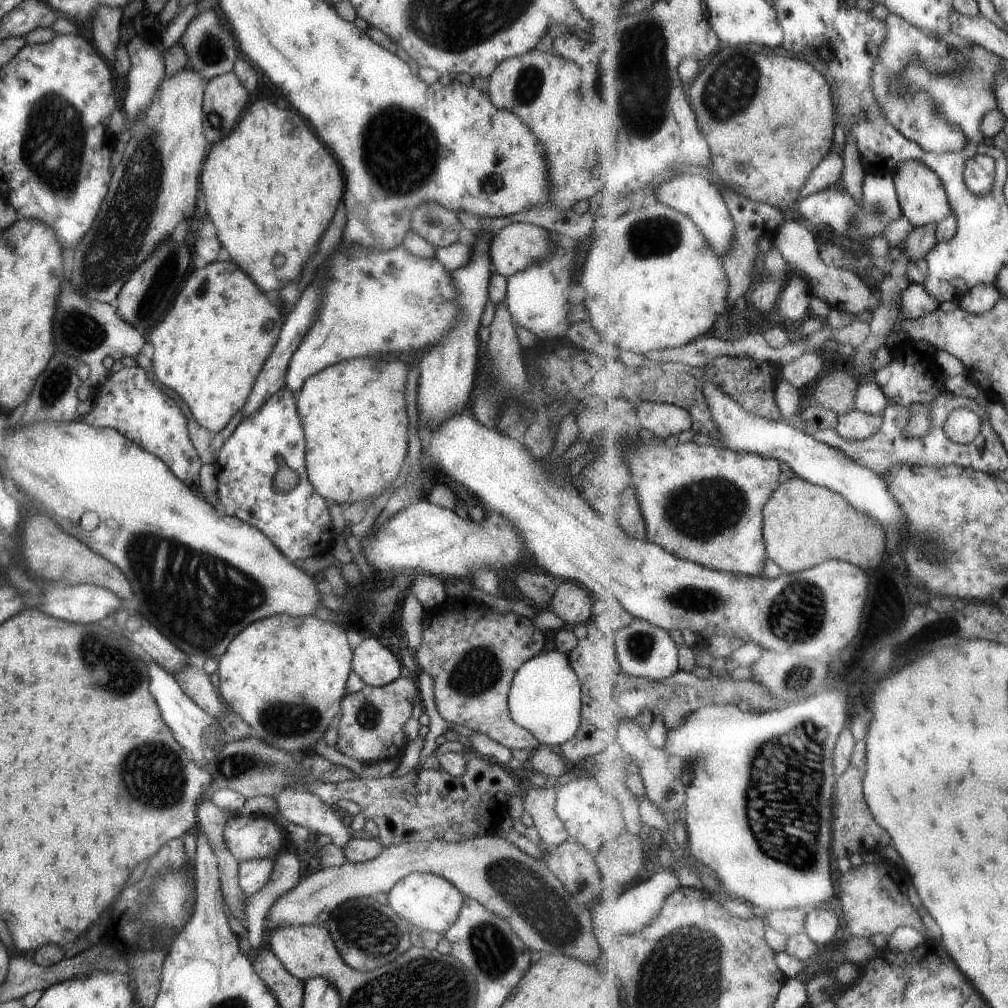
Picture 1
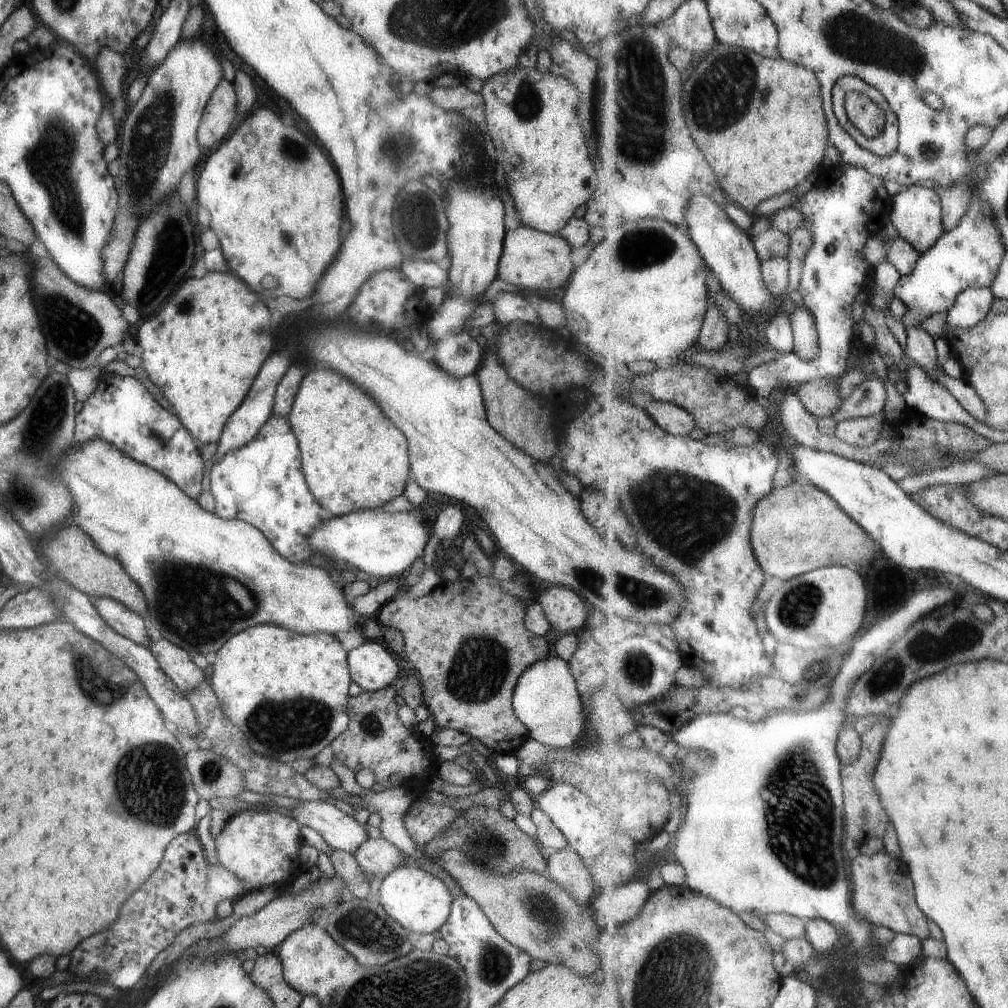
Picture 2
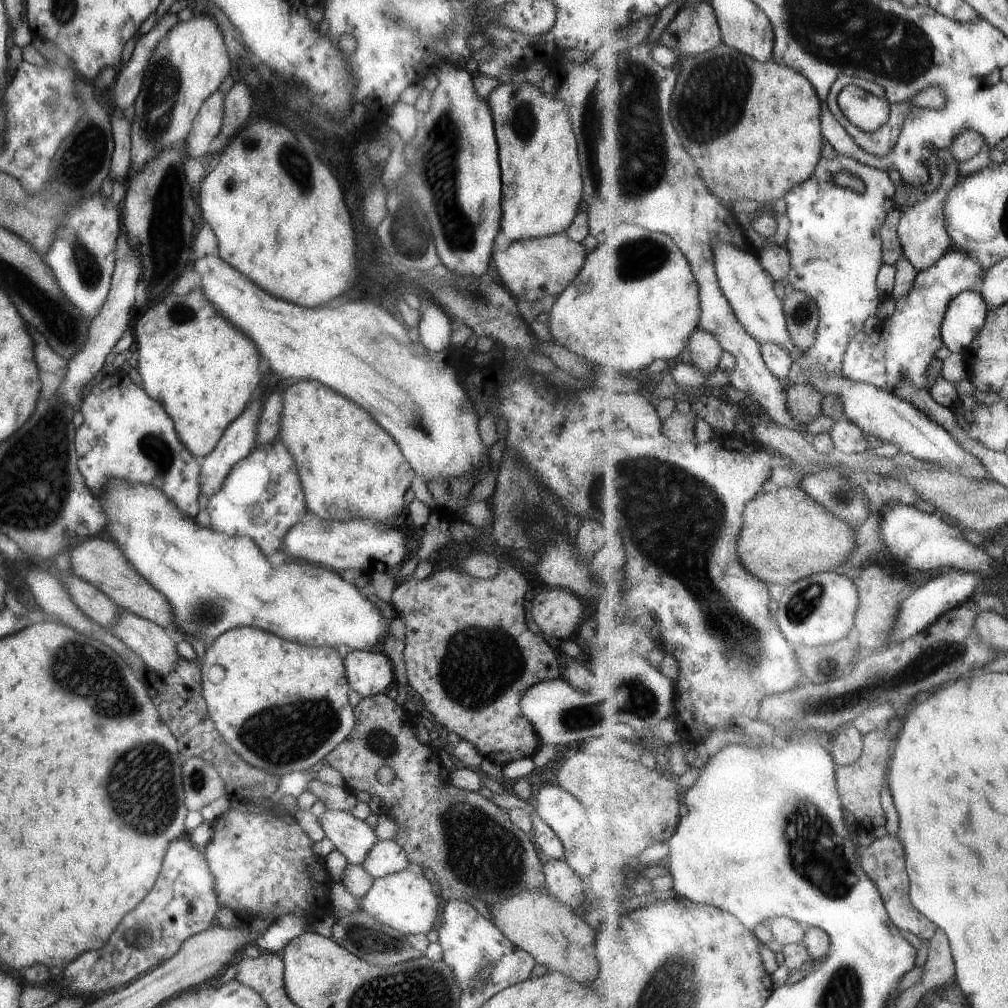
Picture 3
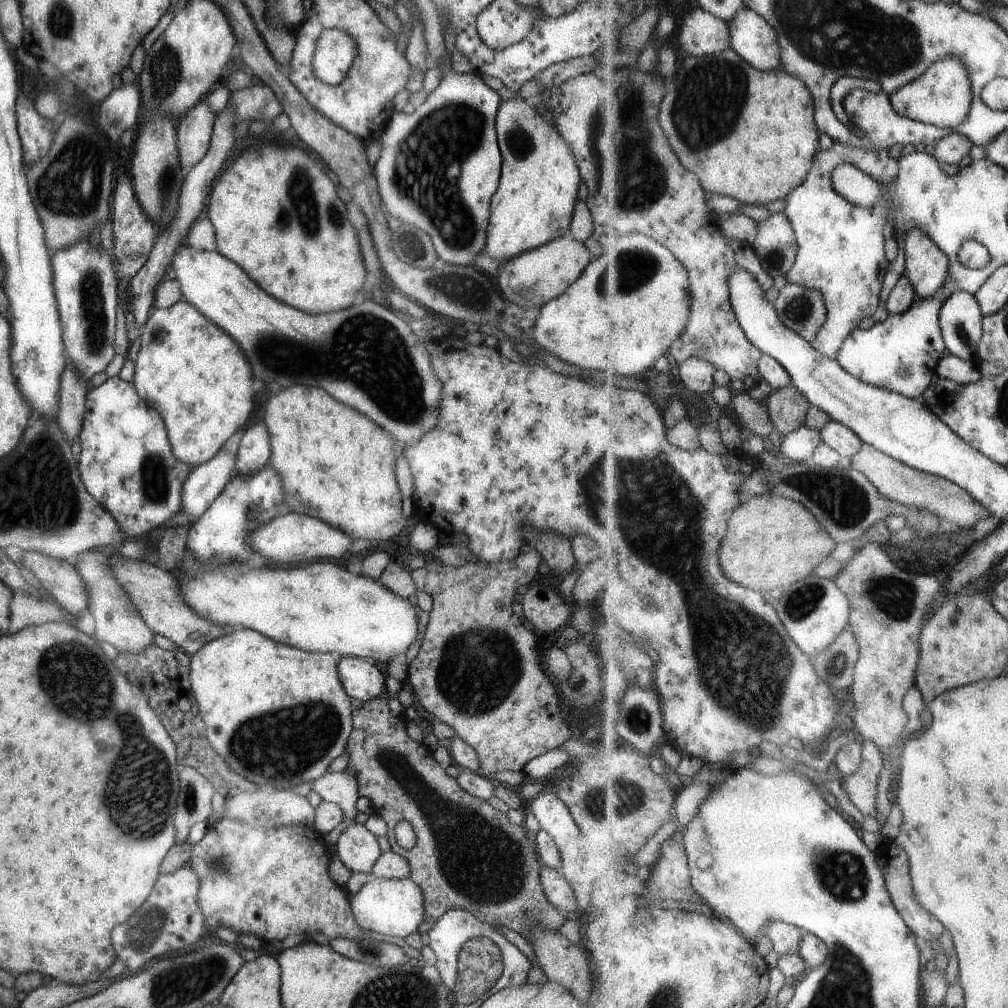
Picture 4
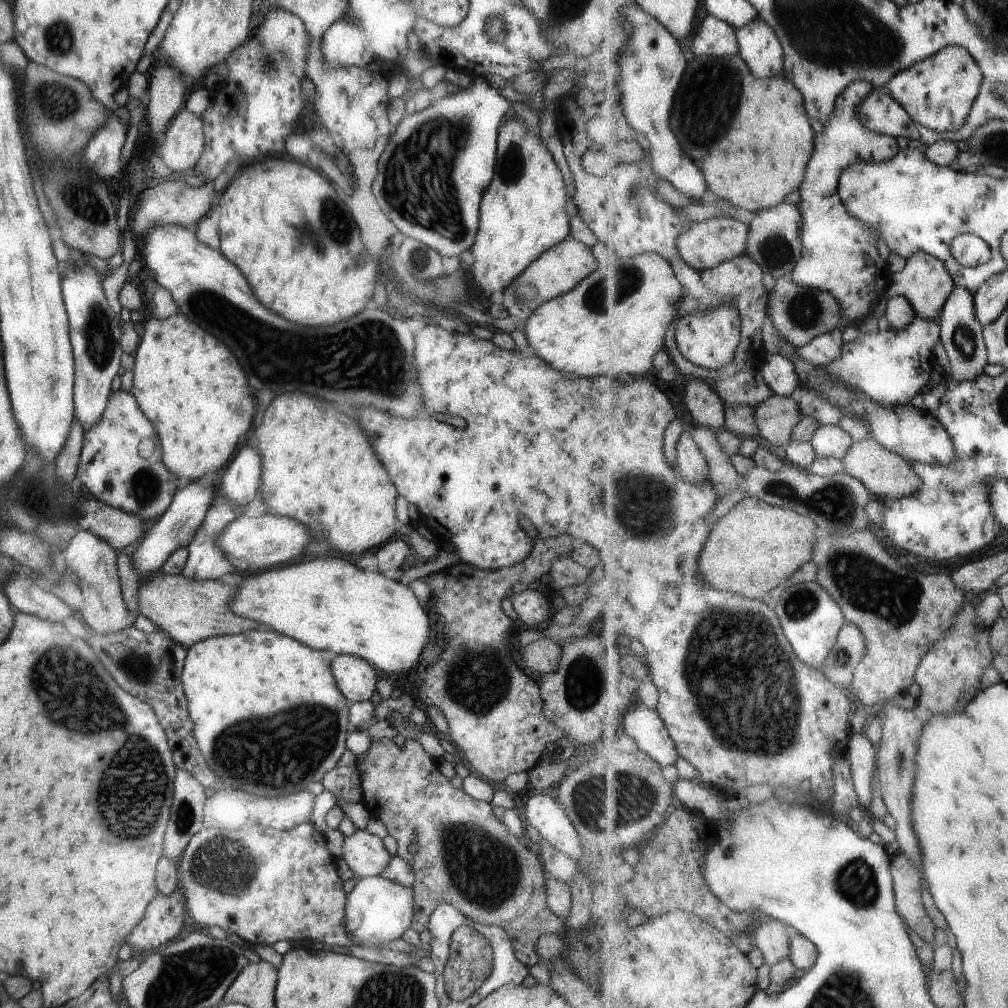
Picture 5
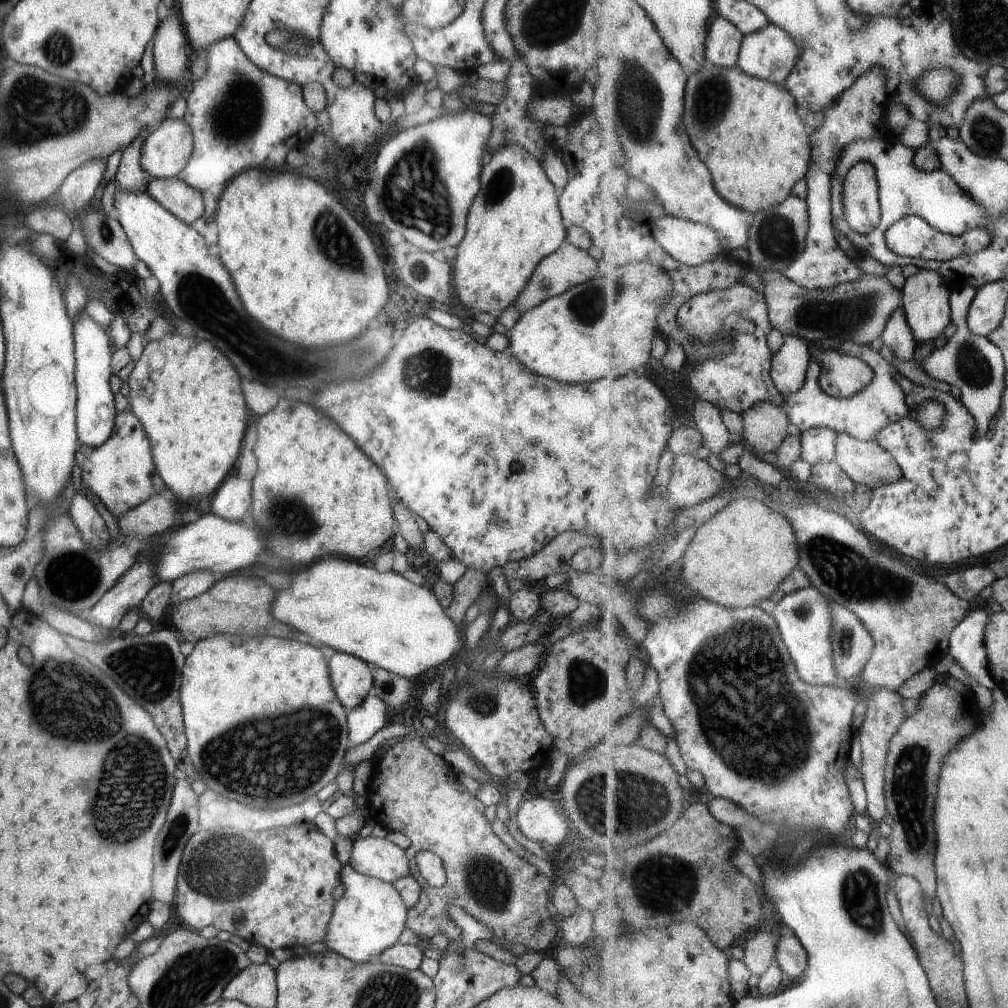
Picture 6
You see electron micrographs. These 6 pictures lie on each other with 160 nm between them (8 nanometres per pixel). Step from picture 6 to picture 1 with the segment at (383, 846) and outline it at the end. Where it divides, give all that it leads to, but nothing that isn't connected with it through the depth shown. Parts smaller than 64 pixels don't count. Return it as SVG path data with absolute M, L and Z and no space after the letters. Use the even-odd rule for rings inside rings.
M283 790L274 799L277 814L285 823L304 827L318 835L328 835L331 842L341 848L349 842L352 829L335 815L335 807L326 806L317 796Z

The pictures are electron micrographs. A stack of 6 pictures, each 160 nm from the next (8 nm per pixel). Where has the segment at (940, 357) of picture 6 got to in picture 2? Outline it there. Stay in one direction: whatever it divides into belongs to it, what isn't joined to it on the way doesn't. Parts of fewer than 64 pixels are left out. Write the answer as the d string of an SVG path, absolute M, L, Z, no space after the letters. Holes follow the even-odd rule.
M991 287L965 290L957 298L955 307L949 310L946 326L951 326L953 332L979 326L989 316L995 300Z

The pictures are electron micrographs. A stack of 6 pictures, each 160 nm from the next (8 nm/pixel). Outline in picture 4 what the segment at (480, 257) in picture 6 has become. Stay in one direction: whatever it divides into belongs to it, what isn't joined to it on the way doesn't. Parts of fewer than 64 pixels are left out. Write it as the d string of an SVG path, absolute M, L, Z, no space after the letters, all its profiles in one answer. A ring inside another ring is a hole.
M517 94L508 100L501 100L494 118L494 130L501 158L500 176L497 190L489 198L489 217L482 252L498 264L505 264L517 254L567 235L573 204L578 195L582 194L582 186L569 146L559 136L559 132L541 118L532 101L523 100Z

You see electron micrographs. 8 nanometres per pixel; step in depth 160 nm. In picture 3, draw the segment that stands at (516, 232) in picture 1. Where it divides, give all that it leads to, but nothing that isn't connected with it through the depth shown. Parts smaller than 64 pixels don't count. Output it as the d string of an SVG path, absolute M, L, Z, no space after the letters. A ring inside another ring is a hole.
M554 233L545 237L513 241L507 250L494 252L491 260L495 263L501 284L517 302L534 302L545 296L556 298L563 292L582 267L588 247L589 243L575 243L563 233Z

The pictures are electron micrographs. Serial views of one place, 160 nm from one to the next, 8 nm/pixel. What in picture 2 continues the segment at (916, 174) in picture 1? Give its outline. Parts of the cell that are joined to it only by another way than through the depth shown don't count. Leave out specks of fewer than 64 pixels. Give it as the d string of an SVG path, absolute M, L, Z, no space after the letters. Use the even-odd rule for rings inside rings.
M924 184L900 189L900 193L893 197L890 222L896 228L898 236L905 238L919 254L929 252L945 234L941 196L935 188L926 188Z

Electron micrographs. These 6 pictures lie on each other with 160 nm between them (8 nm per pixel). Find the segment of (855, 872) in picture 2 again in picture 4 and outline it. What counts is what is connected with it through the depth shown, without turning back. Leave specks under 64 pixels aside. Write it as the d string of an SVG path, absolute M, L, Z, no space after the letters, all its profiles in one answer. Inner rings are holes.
M885 839L880 844L875 856L878 856L879 867L882 868L883 874L887 882L887 890L891 894L895 908L902 915L903 920L921 943L930 944L937 940L941 940L941 936L945 933L943 924L921 902L915 900L915 890L913 880L911 880L910 859L907 852L895 842L895 839Z

